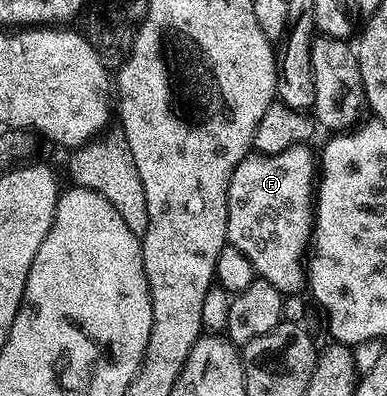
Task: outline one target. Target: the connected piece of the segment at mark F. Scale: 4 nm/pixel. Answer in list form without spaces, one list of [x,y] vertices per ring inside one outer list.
[[[299,146],[281,156],[245,156],[228,182],[229,247],[244,254],[255,273],[283,294],[303,291],[307,283],[304,253],[312,231],[312,197],[316,192],[316,156],[308,149]]]

